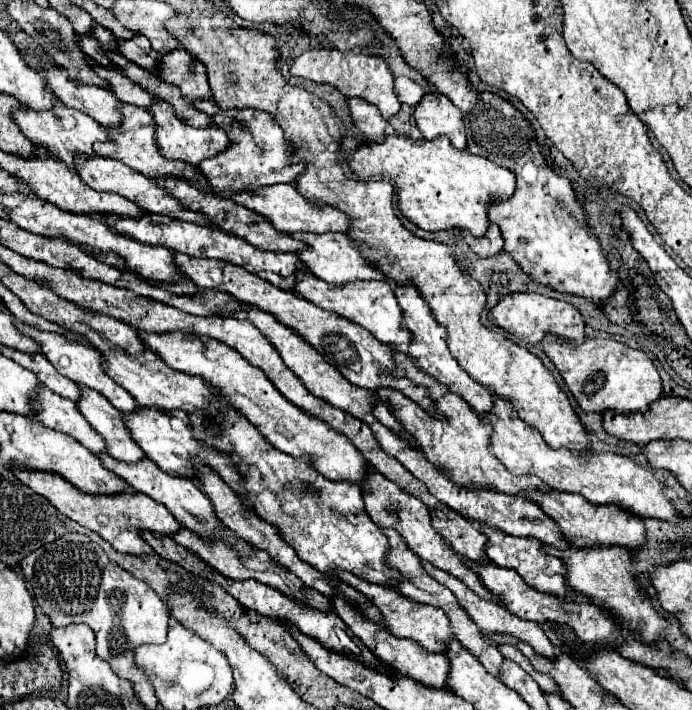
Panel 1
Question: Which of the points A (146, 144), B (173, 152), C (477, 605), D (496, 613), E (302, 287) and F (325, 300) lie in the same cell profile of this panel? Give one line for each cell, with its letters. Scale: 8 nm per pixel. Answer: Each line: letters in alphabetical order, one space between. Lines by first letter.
A
B
C D
E F

